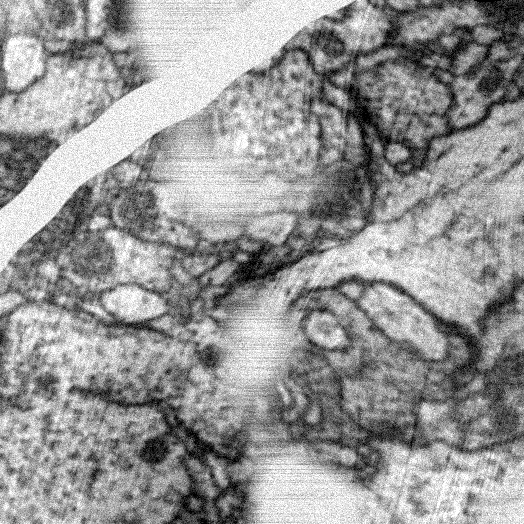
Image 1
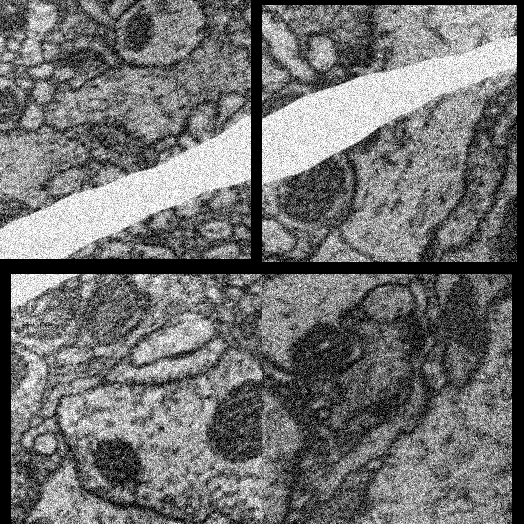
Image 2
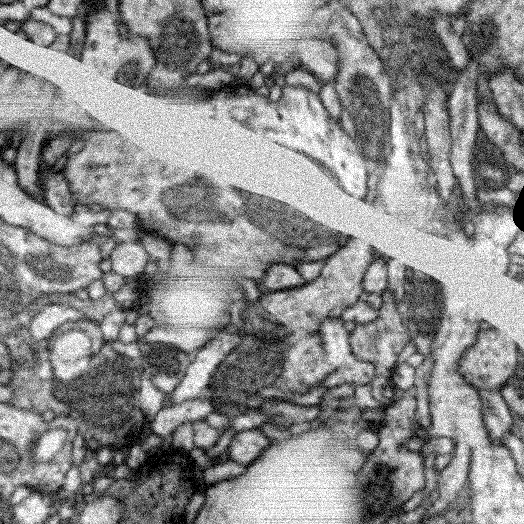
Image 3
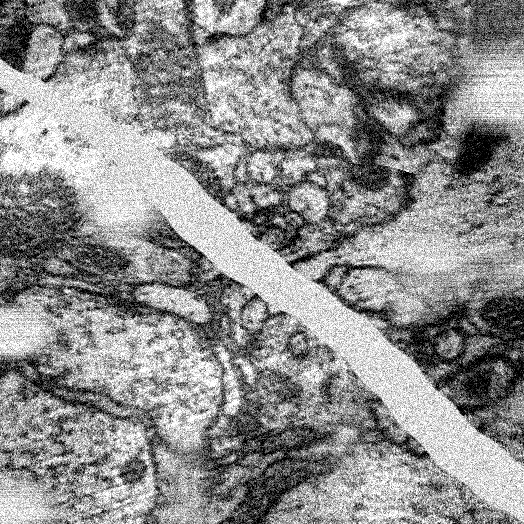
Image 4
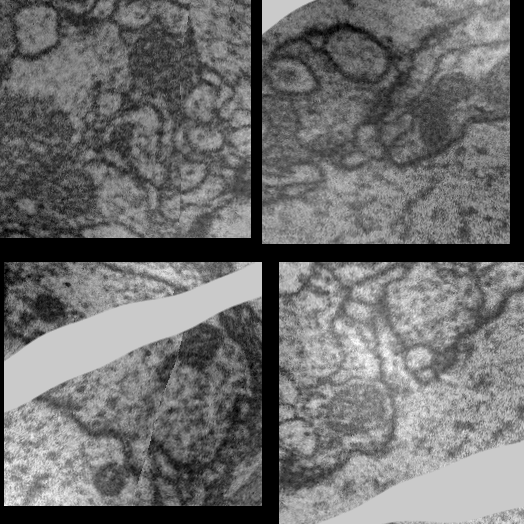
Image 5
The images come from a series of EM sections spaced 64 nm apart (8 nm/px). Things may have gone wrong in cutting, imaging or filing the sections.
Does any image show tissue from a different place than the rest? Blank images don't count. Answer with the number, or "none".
3

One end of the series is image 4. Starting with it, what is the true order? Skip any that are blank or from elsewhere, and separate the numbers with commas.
4, 1, 5, 2

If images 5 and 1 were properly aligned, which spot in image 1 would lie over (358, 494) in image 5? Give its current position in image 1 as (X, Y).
(367, 260)

